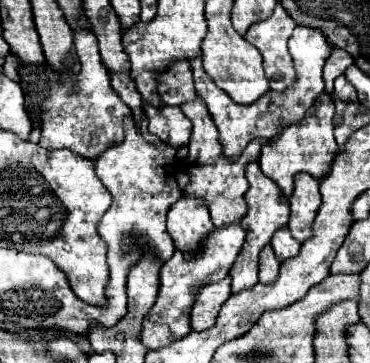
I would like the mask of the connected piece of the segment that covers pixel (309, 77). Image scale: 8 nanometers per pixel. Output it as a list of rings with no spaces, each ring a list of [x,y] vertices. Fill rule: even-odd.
[[[295,27],[291,39],[289,39],[289,53],[293,57],[295,63],[295,71],[297,71],[297,81],[293,87],[285,89],[283,93],[275,93],[275,91],[267,91],[261,99],[257,99],[253,105],[239,105],[235,103],[229,95],[225,95],[225,91],[221,91],[213,79],[205,73],[203,63],[201,63],[201,55],[191,57],[191,69],[193,69],[193,77],[195,77],[195,89],[197,93],[203,97],[217,129],[219,129],[219,141],[223,145],[223,153],[231,159],[237,159],[241,155],[241,151],[247,147],[249,141],[257,139],[257,137],[267,137],[273,139],[275,135],[279,135],[285,125],[293,125],[299,123],[307,109],[313,105],[313,101],[323,93],[325,85],[323,85],[323,65],[331,53],[331,45],[327,45],[325,35],[321,35],[321,31],[311,29],[311,27]]]

